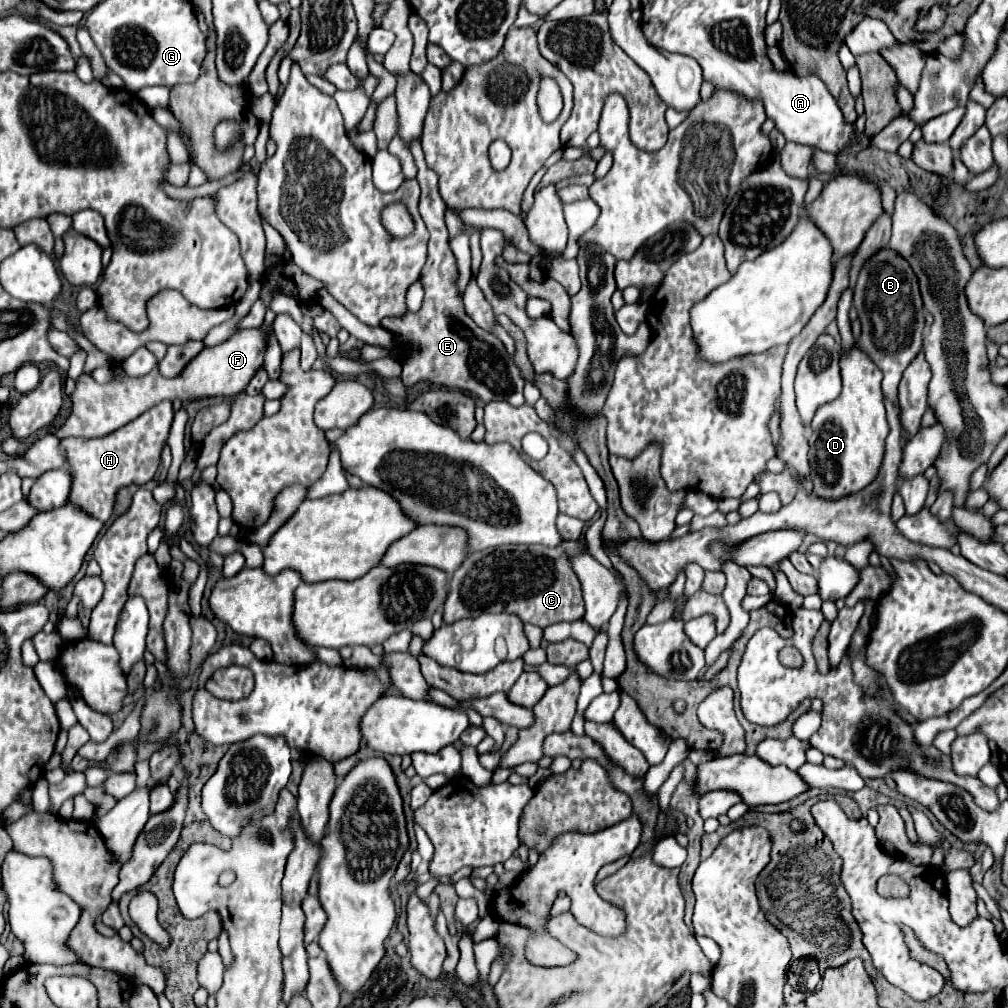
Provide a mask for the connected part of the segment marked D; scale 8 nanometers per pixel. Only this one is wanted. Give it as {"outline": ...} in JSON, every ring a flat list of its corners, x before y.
{"outline":[[857,344,851,350,841,352,841,378,843,378,843,392,833,402,823,404,811,422,811,438,809,438,809,464,811,464,811,482,813,492,823,498,841,498,845,494,863,490,875,476,881,466,883,450,885,450,885,438,889,432,887,420,885,420,885,404,883,404,883,392,881,392,881,370]]}

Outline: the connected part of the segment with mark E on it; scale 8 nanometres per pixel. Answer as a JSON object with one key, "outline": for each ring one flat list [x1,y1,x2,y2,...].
{"outline":[[419,142,411,144,415,164,419,168,417,182,421,186,419,212,431,232,429,258,421,274,421,284,425,286,425,300,419,312,409,312,403,318,385,318,381,326,389,330,397,340,397,360,403,368,403,386,413,386,419,380,431,380,439,386,457,388,469,392,473,398,489,404,495,400,507,400,513,406,523,406,523,376,515,366,513,358,507,354,503,342,481,330,463,308,463,294,457,288,459,270,457,258,449,248,449,230,445,224,445,202,441,200,437,186,437,172,433,172,425,158]]}

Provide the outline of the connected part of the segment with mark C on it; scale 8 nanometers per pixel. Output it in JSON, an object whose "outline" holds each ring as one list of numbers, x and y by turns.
{"outline":[[563,542,559,548,543,548,543,546,499,546,481,552,469,554,469,558,455,570,449,582,449,596,445,600,443,622,453,624,463,618,477,618,483,612,503,612,509,610,517,614,523,622,535,626,549,626,555,622,575,622,581,620,585,614,585,604,581,596,581,584,571,570,569,558,581,550,581,542]]}

